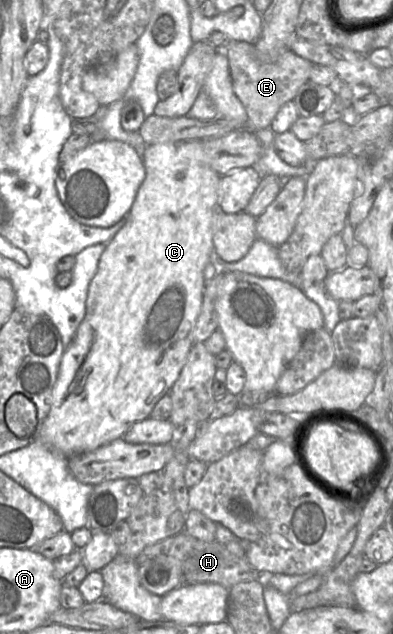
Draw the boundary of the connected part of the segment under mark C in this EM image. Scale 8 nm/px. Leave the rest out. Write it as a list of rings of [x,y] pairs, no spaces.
[[[202,140],[147,145],[142,154],[142,160],[146,171],[145,179],[137,191],[129,213],[124,218],[123,227],[106,244],[100,256],[97,271],[89,284],[86,314],[73,340],[65,348],[52,391],[51,409],[41,426],[40,439],[66,456],[90,452],[115,439],[122,438],[134,423],[149,418],[157,402],[169,393],[178,379],[194,344],[193,330],[201,310],[206,285],[204,268],[212,260],[214,253],[213,215],[218,208],[221,176],[208,165],[208,157]]]

